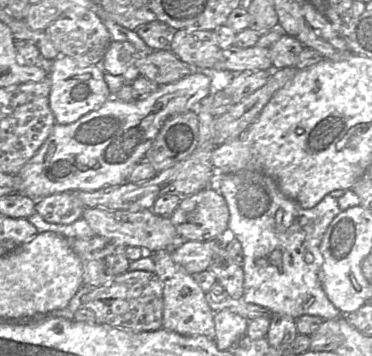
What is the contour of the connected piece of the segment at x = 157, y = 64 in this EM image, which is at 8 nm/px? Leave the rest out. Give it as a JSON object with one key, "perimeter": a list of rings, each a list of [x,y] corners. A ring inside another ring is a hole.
{"perimeter":[[[170,50],[151,51],[135,63],[135,68],[138,76],[147,78],[158,86],[174,83],[196,70],[182,62]]]}

